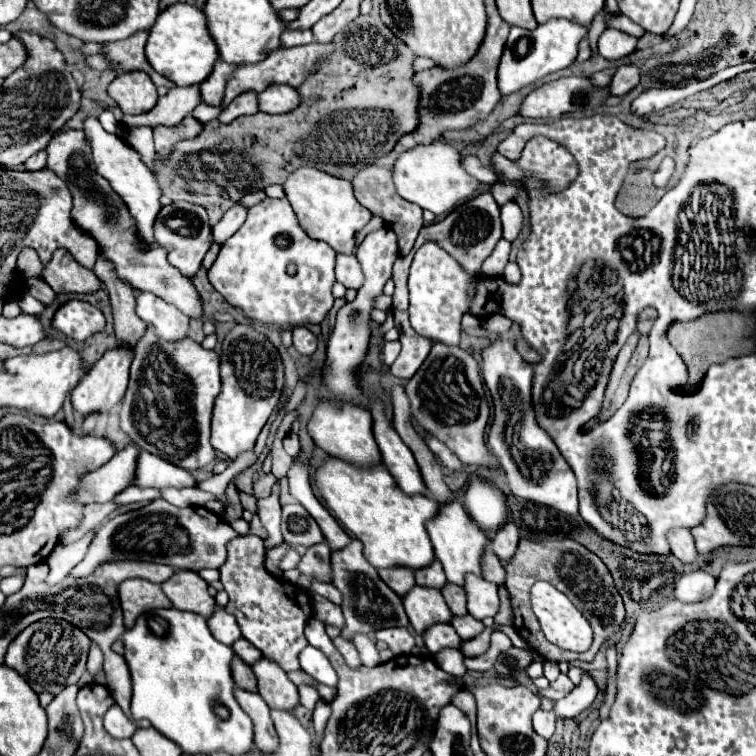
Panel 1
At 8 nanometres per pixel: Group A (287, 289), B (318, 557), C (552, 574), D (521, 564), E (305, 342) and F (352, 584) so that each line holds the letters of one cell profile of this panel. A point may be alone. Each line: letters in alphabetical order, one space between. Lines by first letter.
A
B
C D
E
F

